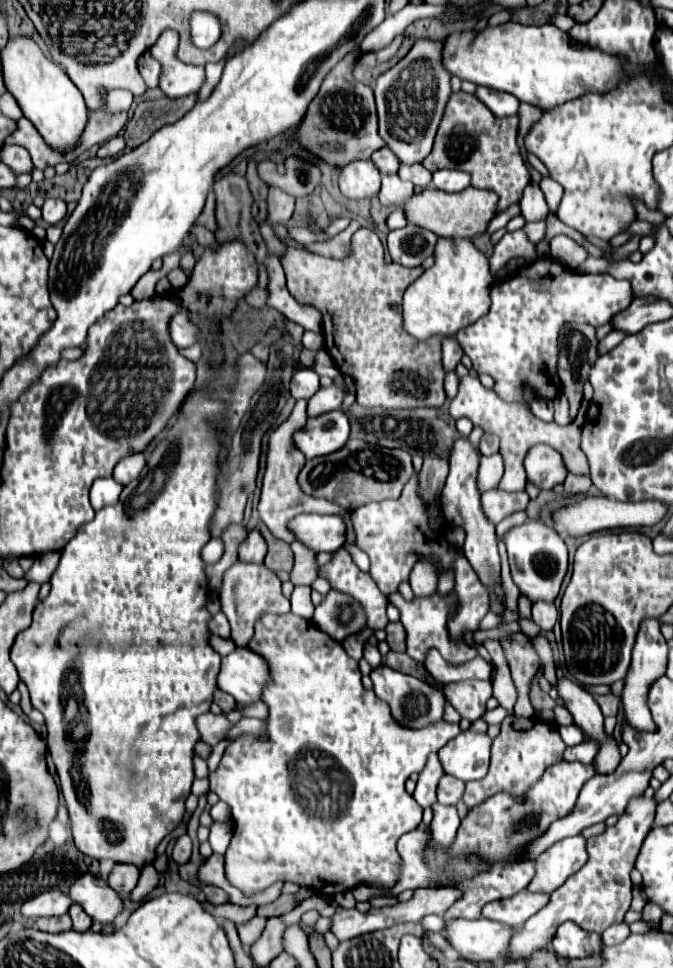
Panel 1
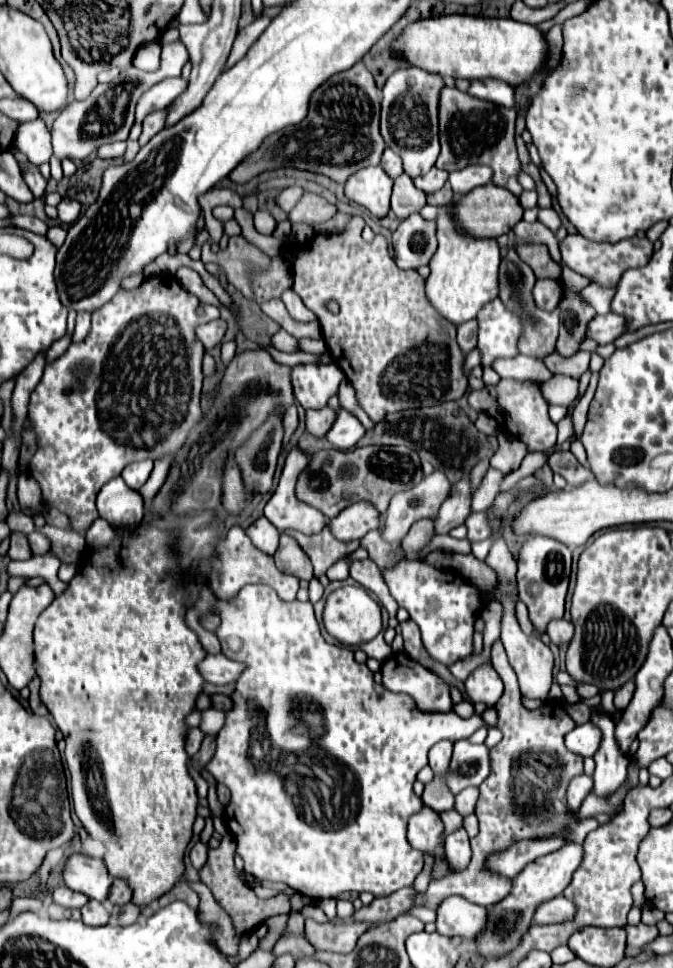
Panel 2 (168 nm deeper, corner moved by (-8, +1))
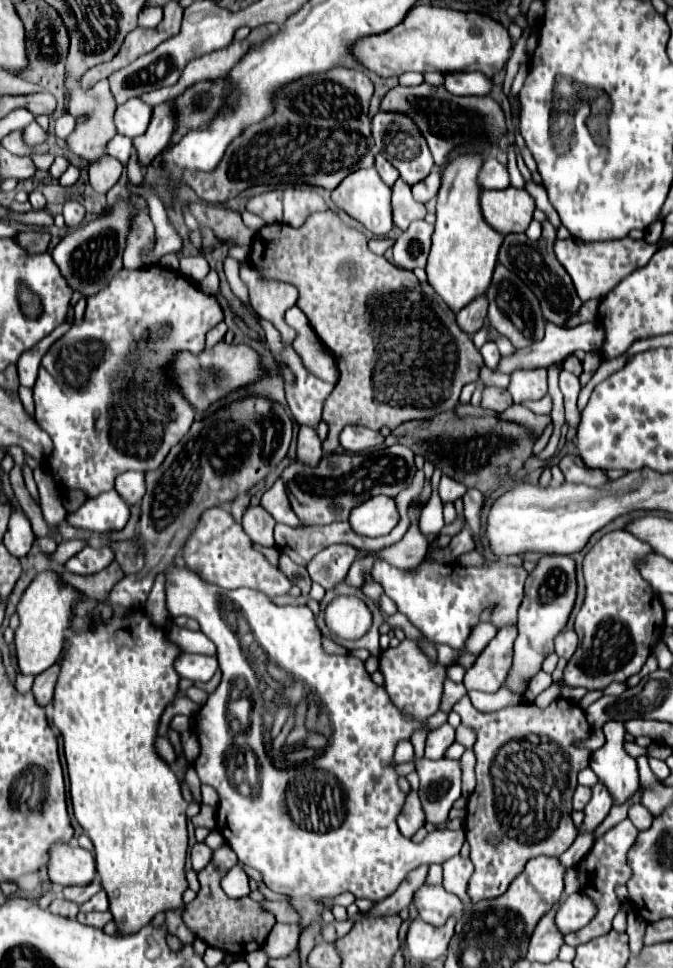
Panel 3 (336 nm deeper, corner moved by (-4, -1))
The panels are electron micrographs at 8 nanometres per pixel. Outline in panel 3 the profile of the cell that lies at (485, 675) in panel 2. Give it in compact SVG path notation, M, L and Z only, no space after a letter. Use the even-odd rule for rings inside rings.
M503 627L483 649L475 665L465 673L463 685L467 691L485 691L495 693L507 679L511 657L513 657L513 641L517 637L515 627Z

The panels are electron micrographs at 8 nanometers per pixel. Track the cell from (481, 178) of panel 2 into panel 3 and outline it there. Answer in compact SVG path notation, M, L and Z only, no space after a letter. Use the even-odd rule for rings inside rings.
M489 157L483 163L479 183L483 189L507 189L509 187L509 171L503 163L499 163L495 157Z

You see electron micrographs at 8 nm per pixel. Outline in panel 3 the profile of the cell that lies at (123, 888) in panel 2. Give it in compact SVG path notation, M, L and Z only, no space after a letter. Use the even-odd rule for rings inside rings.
M99 891L95 897L91 897L87 903L81 905L83 913L89 913L89 911L107 911L107 909L109 909L109 901L107 901L107 893L105 891Z

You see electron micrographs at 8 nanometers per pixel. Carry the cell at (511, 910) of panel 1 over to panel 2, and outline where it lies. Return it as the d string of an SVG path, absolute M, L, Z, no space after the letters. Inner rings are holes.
M563 895L553 897L545 903L541 903L535 913L533 913L533 923L561 923L569 917L573 917L575 913L575 905L565 899Z

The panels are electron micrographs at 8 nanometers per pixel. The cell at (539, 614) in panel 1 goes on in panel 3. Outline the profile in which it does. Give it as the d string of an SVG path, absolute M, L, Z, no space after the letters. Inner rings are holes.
M561 631L557 637L555 637L555 653L563 659L571 659L573 653L577 649L577 635L575 631Z

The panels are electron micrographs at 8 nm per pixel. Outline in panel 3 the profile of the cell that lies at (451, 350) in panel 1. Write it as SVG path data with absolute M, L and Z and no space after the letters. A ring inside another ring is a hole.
M479 295L477 299L473 299L473 303L469 303L469 307L463 307L457 313L457 323L459 327L473 335L475 331L479 331L485 325L487 319L487 311L485 311L485 295Z

